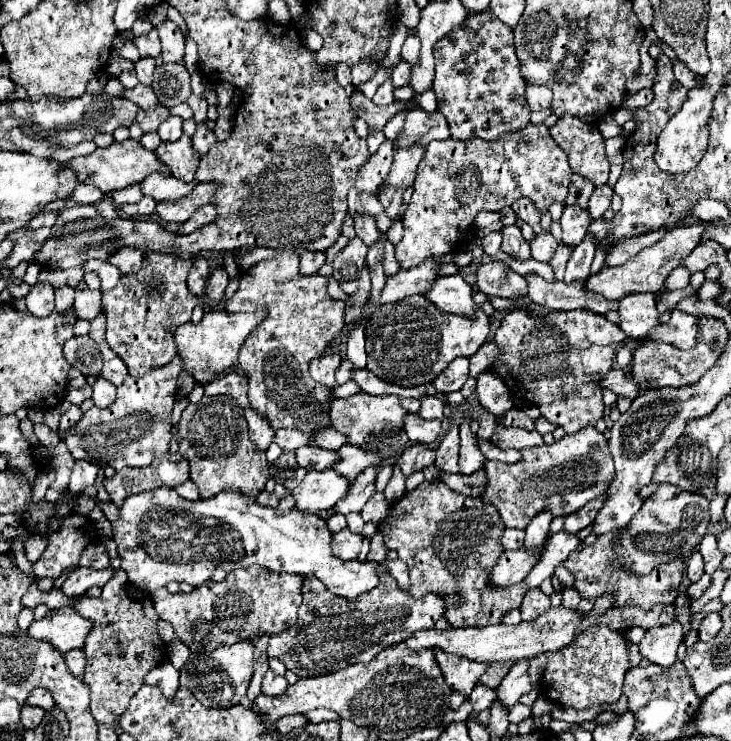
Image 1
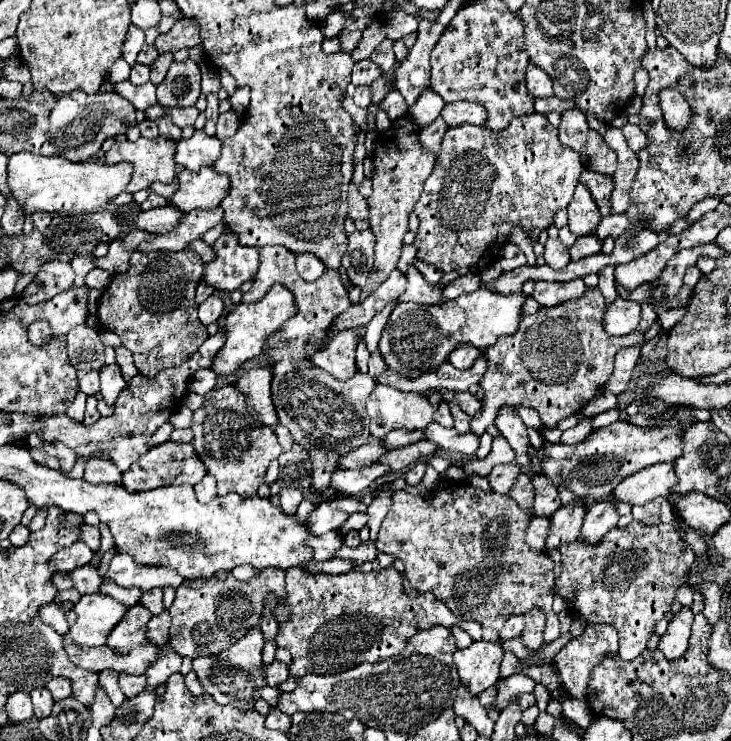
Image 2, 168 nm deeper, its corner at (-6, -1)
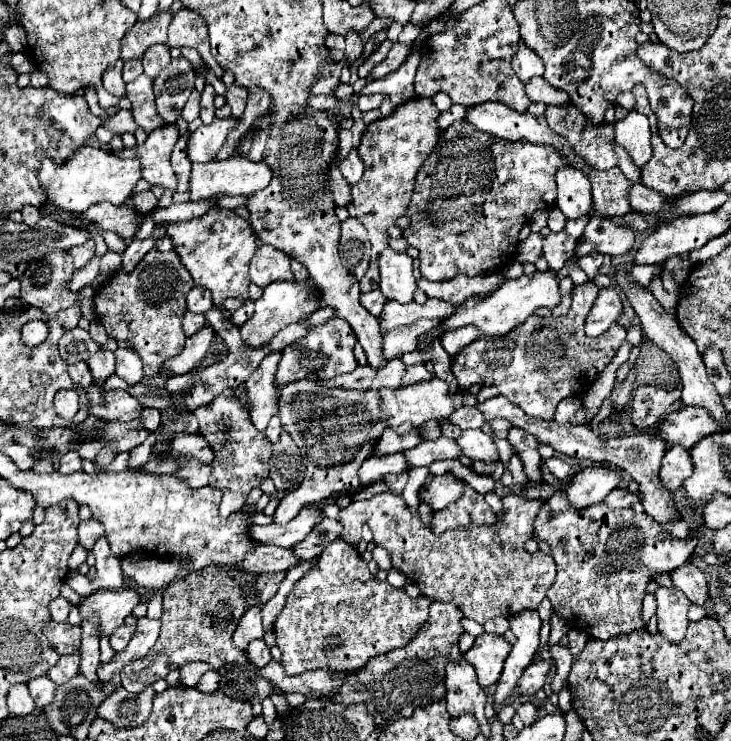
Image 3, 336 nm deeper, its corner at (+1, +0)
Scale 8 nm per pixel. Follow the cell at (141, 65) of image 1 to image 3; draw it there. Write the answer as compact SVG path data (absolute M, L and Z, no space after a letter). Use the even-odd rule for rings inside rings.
M152 45L152 47L148 47L144 57L142 57L142 63L144 63L144 73L148 77L156 77L170 63L168 45Z

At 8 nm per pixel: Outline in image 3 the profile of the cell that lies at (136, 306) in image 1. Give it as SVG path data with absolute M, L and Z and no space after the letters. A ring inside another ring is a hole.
M154 247L132 273L120 273L94 295L98 321L106 327L110 337L134 343L134 351L142 357L146 377L154 377L166 359L182 353L186 341L182 317L186 313L186 293L192 287L192 275L182 265L180 257L174 251L162 253Z

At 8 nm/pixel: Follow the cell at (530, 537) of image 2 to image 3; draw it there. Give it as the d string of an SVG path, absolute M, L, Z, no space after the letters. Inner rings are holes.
M540 461L540 471L544 473L544 483L552 485L554 489L554 495L546 501L534 523L534 533L550 545L557 565L556 583L546 593L554 607L554 613L572 627L582 629L588 637L602 641L608 637L630 633L634 629L642 629L644 621L640 615L648 581L654 573L668 573L670 569L684 565L698 545L696 533L692 531L690 539L672 539L668 533L662 531L660 523L648 517L648 513L634 513L632 509L608 509L604 503L590 505L588 509L572 509L562 489L562 481L544 467L544 461Z

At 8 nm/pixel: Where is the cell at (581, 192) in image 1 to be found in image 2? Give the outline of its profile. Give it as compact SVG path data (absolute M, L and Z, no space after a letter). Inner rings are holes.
M583 170L583 174L579 176L579 184L587 186L587 190L591 192L601 216L611 214L611 206L609 206L609 198L611 198L611 190L613 190L613 178L611 176L603 176L603 174L597 174L593 170Z

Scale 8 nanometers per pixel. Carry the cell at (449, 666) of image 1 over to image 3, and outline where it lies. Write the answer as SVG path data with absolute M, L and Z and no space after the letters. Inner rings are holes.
M482 633L476 637L472 649L464 653L464 659L474 665L480 687L490 687L500 679L504 659L508 657L510 649L512 645L502 635Z

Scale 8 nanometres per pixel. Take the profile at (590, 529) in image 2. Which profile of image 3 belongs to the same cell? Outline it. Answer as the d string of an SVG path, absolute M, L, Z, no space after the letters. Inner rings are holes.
M616 487L606 499L604 503L610 507L610 509L624 509L624 507L630 507L632 503L640 501L640 491L638 493L630 493L626 487Z

